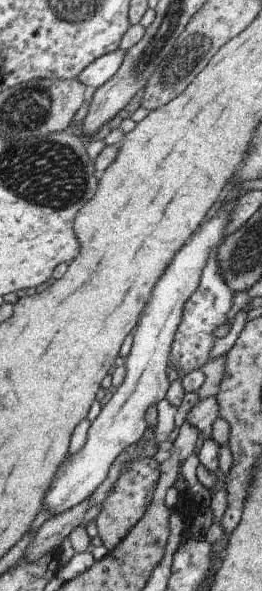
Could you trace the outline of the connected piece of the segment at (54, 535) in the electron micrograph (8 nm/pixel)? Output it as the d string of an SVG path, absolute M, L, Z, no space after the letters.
M89 497L63 513L52 515L39 528L39 532L32 543L28 545L21 559L33 561L53 552L66 536L84 522L84 514L89 508Z

